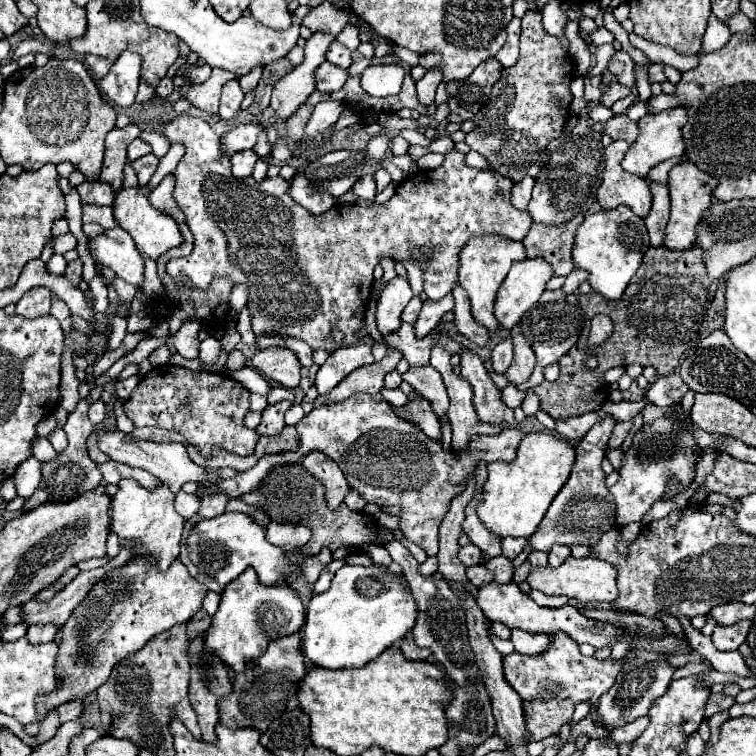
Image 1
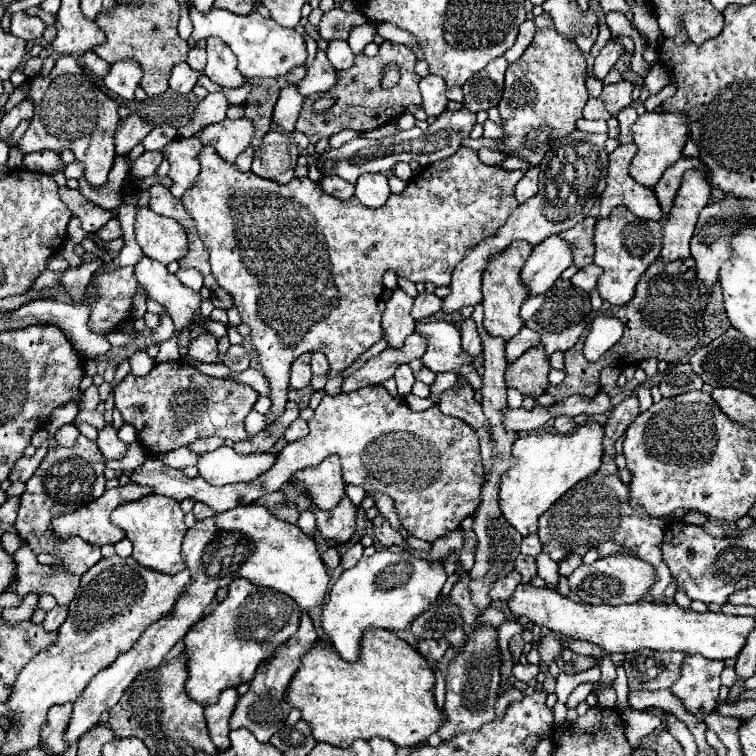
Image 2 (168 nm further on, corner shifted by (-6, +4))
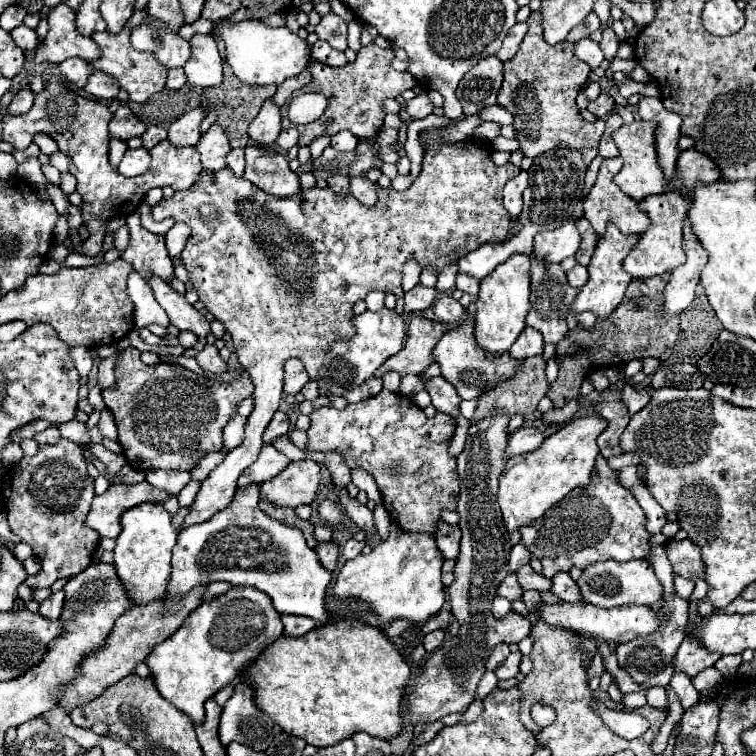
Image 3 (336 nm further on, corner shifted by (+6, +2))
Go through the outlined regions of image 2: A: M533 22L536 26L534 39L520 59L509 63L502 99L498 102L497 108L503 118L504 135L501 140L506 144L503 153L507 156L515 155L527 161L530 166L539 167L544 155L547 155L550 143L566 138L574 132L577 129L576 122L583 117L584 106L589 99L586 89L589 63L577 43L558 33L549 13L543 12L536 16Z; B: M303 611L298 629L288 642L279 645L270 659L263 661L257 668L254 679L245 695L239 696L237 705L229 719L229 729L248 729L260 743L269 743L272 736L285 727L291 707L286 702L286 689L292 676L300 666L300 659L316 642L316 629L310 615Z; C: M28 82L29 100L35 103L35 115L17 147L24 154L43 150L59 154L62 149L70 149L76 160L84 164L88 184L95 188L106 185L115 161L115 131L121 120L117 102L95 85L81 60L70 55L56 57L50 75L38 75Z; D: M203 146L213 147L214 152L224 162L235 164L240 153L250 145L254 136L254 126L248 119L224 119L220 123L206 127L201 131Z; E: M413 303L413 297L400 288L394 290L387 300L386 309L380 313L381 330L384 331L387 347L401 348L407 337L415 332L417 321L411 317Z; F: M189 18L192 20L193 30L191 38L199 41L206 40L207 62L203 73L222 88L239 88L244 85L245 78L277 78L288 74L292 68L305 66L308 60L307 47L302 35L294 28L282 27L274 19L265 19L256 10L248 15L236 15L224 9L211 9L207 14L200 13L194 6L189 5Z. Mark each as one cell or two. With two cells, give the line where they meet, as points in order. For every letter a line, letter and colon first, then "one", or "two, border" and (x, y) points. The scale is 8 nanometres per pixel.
A: one
B: one
C: one
D: one
E: one
F: two, border (205, 39), (212, 35), (220, 38), (236, 57), (236, 68), (245, 77)

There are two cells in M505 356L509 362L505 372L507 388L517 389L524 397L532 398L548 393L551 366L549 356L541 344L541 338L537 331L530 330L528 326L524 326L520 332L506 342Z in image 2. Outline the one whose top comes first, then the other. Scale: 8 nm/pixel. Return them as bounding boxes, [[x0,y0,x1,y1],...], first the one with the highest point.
[[505,326,541,363],[505,344,550,397]]

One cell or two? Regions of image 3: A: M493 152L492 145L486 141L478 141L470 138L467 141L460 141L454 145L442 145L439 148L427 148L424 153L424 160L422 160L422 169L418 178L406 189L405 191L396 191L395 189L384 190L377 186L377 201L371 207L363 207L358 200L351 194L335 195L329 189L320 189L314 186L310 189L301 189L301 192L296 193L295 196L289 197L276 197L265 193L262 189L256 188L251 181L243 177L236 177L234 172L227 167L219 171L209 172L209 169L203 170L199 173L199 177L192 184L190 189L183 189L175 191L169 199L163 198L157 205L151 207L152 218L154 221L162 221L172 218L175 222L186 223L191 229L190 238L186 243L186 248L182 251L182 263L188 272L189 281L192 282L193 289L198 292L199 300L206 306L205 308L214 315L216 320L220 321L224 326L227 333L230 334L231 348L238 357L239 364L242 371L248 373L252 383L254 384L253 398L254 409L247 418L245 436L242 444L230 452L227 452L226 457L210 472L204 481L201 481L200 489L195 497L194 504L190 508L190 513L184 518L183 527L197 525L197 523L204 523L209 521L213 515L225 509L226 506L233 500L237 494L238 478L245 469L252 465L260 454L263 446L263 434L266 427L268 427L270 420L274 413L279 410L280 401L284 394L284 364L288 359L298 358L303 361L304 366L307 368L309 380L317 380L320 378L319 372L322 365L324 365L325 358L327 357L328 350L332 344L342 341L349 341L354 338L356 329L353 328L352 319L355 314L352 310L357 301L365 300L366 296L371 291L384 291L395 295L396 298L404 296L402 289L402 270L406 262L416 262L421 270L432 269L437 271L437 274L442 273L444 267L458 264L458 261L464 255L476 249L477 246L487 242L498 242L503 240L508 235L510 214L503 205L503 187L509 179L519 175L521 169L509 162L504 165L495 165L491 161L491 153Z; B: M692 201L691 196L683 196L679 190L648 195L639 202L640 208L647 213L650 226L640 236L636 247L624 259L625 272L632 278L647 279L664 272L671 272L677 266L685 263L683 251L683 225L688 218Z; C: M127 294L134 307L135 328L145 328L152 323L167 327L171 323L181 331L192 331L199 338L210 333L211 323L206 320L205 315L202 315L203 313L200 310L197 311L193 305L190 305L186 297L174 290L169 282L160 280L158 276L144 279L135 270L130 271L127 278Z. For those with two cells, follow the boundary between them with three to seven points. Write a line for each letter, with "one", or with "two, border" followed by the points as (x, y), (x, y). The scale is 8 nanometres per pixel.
A: one
B: one
C: two, border (145, 279), (144, 281), (152, 291), (155, 300), (170, 322)

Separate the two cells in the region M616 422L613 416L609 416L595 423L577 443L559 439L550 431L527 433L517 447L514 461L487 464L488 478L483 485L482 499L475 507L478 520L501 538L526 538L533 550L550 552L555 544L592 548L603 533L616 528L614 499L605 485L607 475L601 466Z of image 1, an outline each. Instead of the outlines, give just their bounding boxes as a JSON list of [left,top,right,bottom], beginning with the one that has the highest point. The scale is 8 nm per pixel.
[[529,416,617,552],[475,431,575,538]]

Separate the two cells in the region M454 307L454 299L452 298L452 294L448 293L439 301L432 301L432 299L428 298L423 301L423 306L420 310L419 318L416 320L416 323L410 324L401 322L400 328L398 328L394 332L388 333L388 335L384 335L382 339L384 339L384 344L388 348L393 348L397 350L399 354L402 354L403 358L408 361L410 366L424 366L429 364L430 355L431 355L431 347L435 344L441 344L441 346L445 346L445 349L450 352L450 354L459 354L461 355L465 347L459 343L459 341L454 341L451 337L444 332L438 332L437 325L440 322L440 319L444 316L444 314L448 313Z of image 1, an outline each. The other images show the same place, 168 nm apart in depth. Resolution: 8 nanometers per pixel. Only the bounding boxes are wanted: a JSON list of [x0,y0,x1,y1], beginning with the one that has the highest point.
[[414,293,454,339],[382,322,465,366]]

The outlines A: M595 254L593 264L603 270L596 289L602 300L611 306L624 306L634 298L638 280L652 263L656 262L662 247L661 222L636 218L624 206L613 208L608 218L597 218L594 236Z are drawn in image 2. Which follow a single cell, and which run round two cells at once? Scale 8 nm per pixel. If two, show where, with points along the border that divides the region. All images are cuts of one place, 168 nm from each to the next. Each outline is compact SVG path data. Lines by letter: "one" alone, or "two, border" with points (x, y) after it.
A: one

